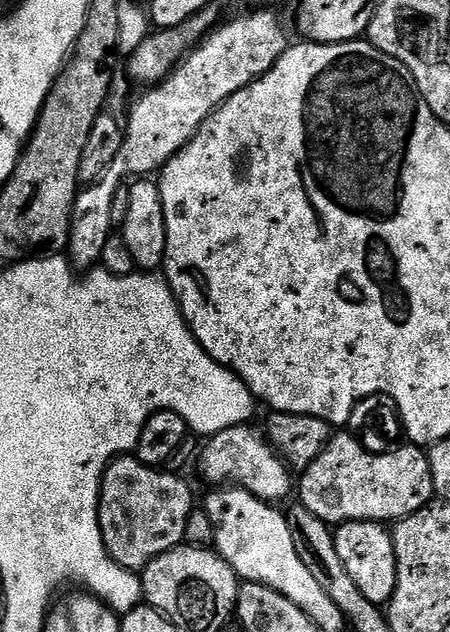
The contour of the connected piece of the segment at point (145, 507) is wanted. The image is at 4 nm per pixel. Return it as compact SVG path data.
M117 457L109 463L108 468L104 471L104 480L100 482L100 528L102 529L104 544L108 550L108 556L112 558L115 563L122 565L128 571L134 571L137 573L143 572L144 568L150 565L150 561L154 561L162 553L173 551L173 549L184 543L186 517L190 517L190 513L194 510L194 503L192 503L192 491L186 484L183 483L182 480L179 479L178 476L171 475L170 472L164 470L168 469L148 467L135 457Z

